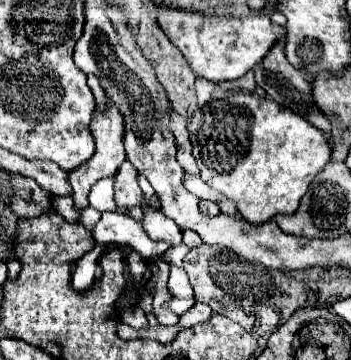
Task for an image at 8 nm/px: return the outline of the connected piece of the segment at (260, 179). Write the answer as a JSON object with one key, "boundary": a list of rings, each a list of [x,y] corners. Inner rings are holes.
{"boundary":[[[238,92],[196,108],[188,122],[192,154],[200,178],[236,202],[250,224],[264,224],[280,214],[294,214],[318,170],[330,162],[330,142],[302,116],[252,92]]]}

